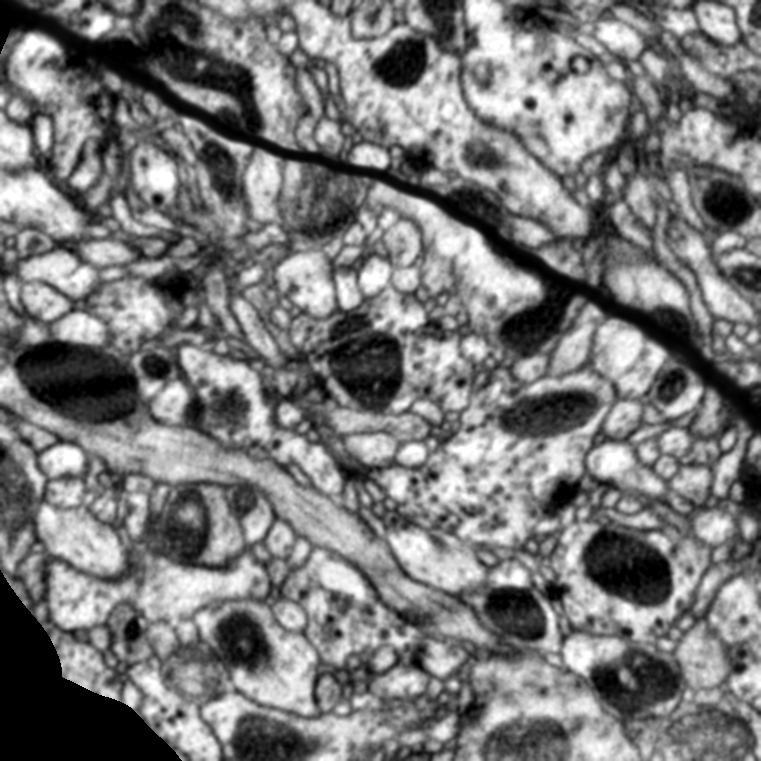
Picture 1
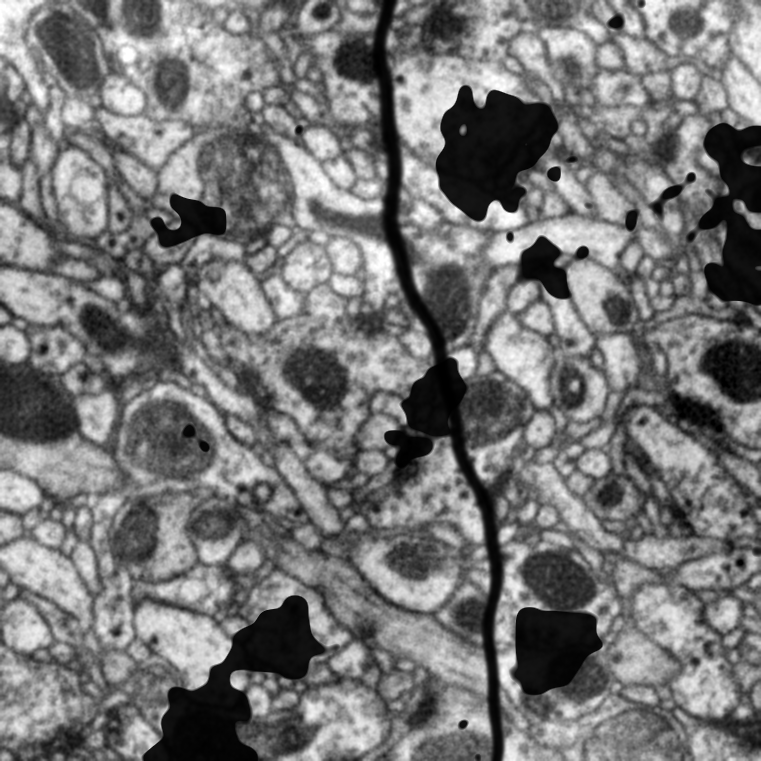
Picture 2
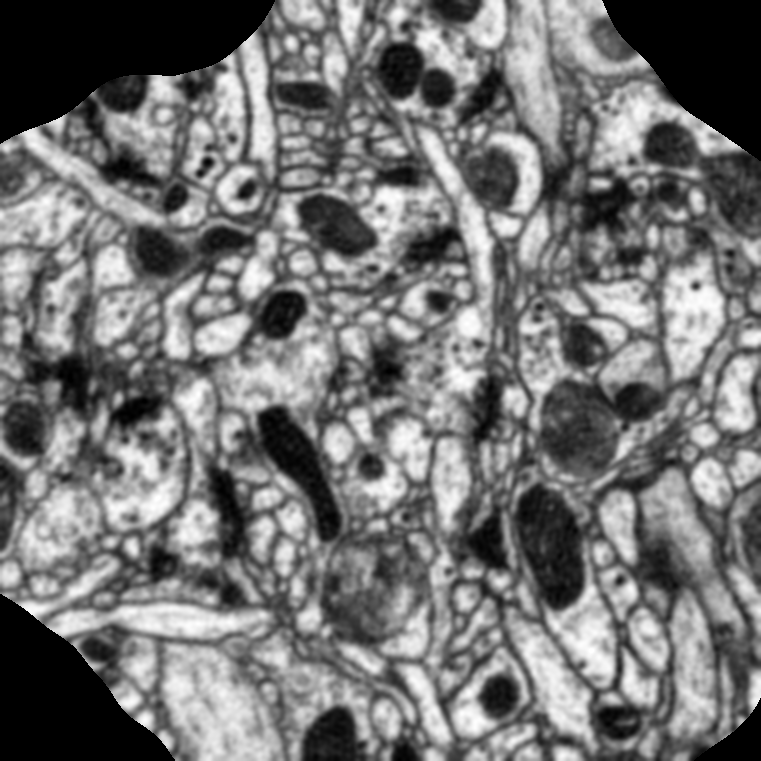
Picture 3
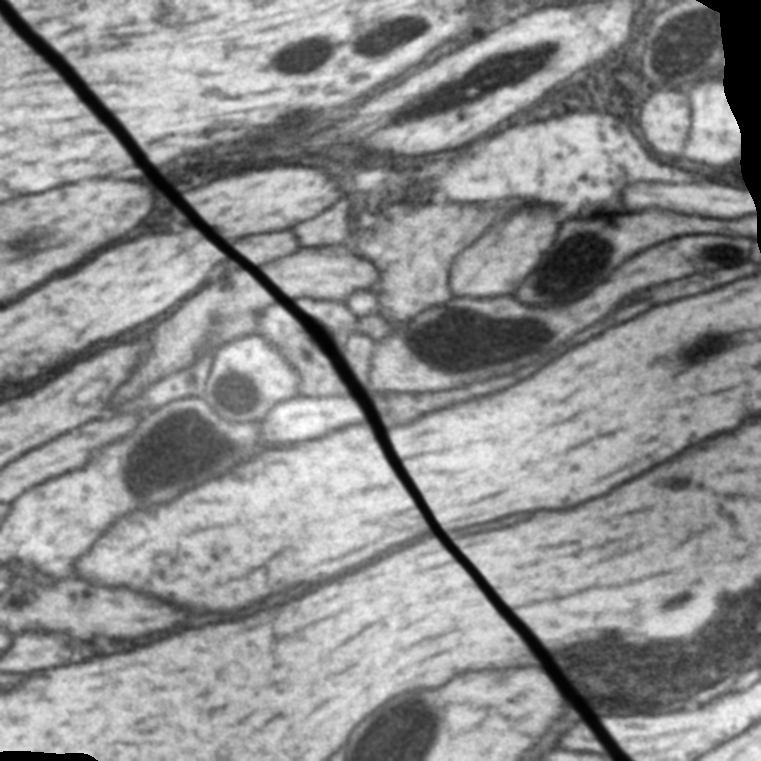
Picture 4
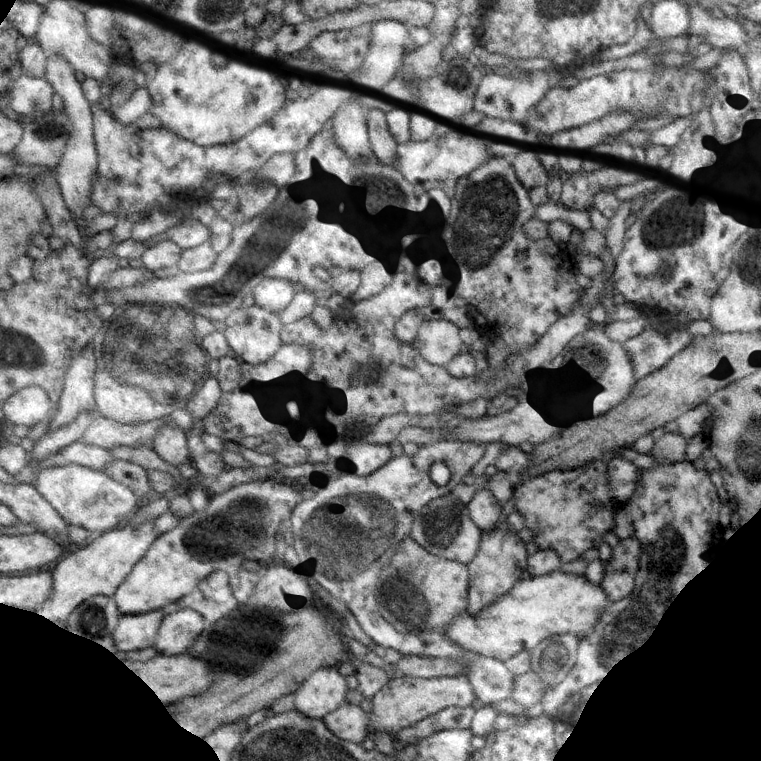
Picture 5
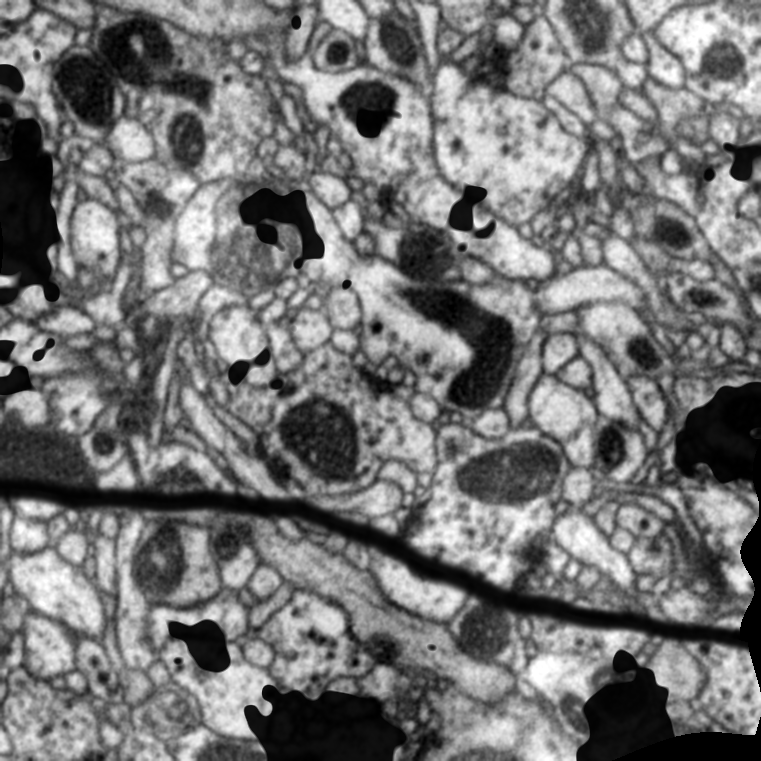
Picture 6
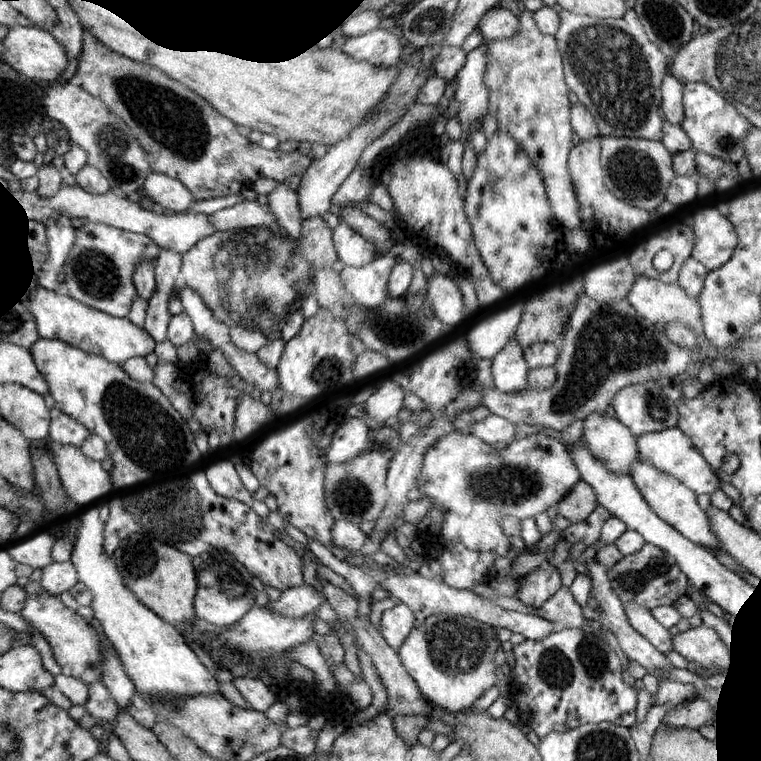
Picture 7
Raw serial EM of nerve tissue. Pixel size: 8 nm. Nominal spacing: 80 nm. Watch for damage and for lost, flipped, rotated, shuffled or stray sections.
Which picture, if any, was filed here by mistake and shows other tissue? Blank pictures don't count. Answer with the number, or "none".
4

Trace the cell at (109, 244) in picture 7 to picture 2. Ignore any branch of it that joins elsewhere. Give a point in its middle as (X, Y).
(80, 183)

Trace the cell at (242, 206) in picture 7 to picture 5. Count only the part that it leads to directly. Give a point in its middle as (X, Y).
(78, 396)

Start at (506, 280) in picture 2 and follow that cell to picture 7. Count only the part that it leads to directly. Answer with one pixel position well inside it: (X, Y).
(545, 318)

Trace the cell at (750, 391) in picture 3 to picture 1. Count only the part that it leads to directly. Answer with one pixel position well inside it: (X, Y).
(76, 534)

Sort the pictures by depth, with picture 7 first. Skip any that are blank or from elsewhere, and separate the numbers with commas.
7, 3, 5, 2, 6, 1

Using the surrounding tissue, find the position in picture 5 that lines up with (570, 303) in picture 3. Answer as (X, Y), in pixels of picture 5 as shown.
(483, 488)

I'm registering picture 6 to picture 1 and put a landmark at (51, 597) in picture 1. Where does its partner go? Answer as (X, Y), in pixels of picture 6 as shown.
(22, 640)

